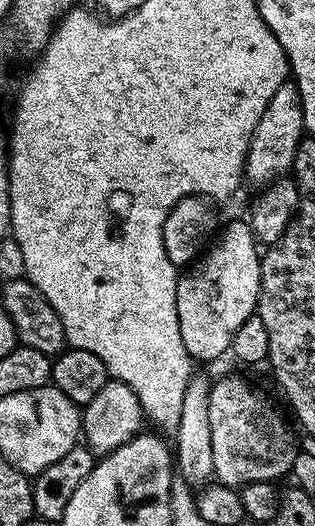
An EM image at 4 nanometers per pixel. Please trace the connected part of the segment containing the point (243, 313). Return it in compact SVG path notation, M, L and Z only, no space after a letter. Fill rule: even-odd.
M245 221L229 223L223 231L224 227L220 232L221 240L219 235L177 281L175 305L179 333L193 361L224 356L235 337L235 329L239 329L239 325L257 310L257 298L261 292L261 255L257 239Z

